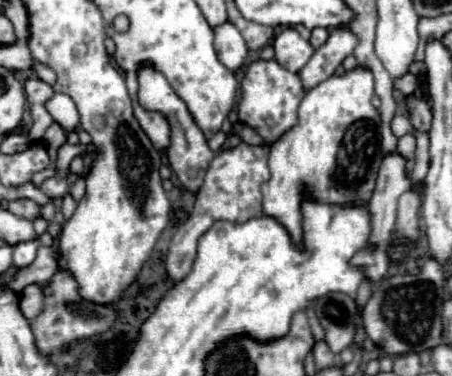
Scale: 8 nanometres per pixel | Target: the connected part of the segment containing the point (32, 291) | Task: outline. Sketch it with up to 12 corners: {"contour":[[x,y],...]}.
{"contour":[[42,287],[20,293],[20,311],[32,321],[42,311]]}

